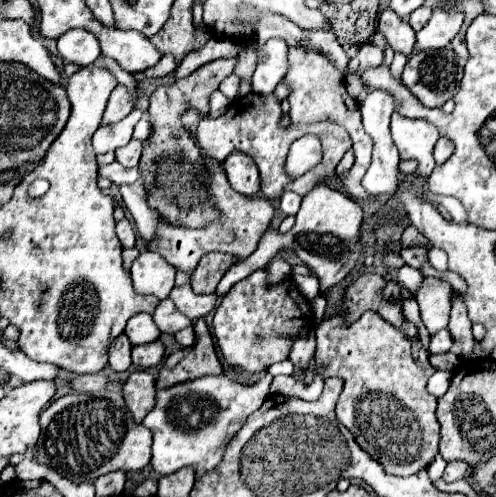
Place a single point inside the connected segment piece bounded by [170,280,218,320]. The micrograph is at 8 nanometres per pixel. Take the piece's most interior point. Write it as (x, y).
(194, 306)

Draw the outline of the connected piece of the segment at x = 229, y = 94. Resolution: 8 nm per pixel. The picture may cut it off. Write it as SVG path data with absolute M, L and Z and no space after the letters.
M236 74L228 76L228 80L224 80L224 84L220 84L220 92L230 100L234 100L238 96L238 90L240 90L240 78Z

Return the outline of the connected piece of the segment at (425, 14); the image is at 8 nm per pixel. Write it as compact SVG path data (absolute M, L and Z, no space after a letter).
M420 6L418 10L414 10L414 12L408 16L408 24L418 32L418 30L430 20L430 14L432 14L432 10L430 10L428 6Z

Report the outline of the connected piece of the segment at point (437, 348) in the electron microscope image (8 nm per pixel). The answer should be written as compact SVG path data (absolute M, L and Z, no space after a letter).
M440 330L438 334L430 336L430 342L428 342L428 352L430 354L444 354L452 348L452 338L448 336L448 330Z

